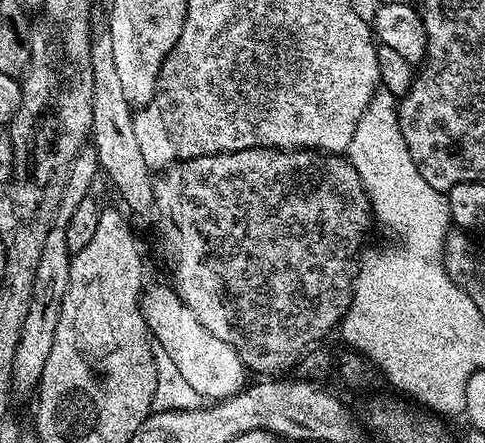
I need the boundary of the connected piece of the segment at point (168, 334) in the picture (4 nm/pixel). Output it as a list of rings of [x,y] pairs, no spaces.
[[[167,282],[164,283],[145,286],[140,297],[140,312],[144,315],[149,336],[166,349],[170,361],[178,365],[182,378],[205,400],[225,400],[244,390],[246,368],[240,354],[226,345],[226,341],[214,337],[214,333],[210,333],[210,329],[206,329],[194,313],[190,313],[175,290]]]

